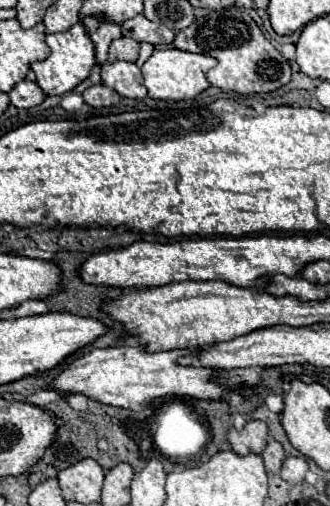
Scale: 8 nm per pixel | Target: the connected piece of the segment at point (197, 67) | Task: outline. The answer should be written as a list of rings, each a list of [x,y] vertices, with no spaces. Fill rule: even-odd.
[[[154,49],[150,59],[142,65],[142,77],[148,89],[148,95],[152,99],[182,101],[182,99],[192,99],[210,87],[210,83],[206,81],[206,73],[214,65],[218,65],[218,61],[202,53],[190,53],[182,49]]]

